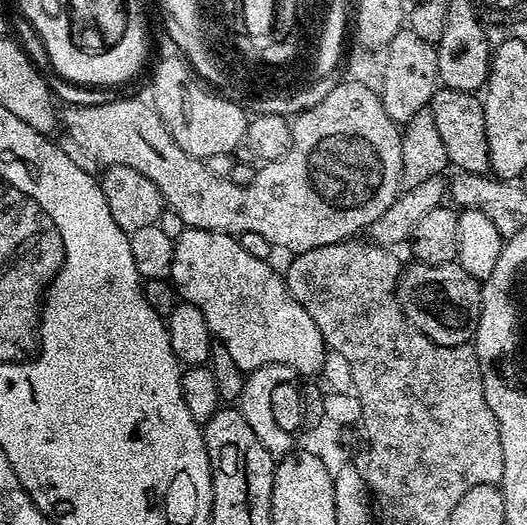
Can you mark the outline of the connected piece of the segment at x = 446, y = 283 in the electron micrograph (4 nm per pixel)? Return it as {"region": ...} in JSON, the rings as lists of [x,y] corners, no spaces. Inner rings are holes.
{"region":[[[410,262],[402,270],[401,281],[397,285],[397,300],[401,302],[403,313],[417,328],[431,341],[435,341],[444,347],[460,347],[468,344],[476,336],[479,325],[479,313],[481,312],[482,284],[473,279],[461,268],[460,263],[430,263]]]}

